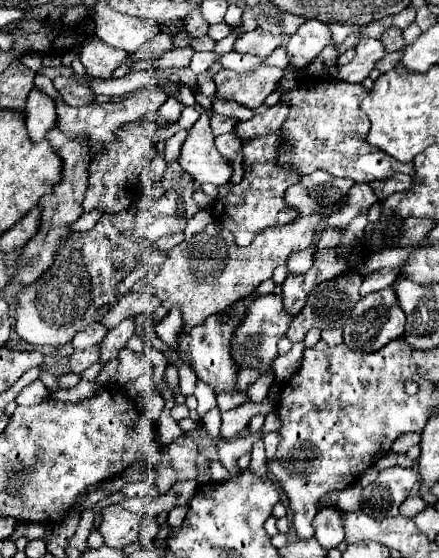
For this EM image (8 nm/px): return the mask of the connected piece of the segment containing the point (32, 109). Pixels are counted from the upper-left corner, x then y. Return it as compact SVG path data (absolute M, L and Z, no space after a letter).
M34 88L28 96L26 104L26 128L32 142L44 140L46 132L52 130L56 124L56 106L50 96L42 94L38 88Z

